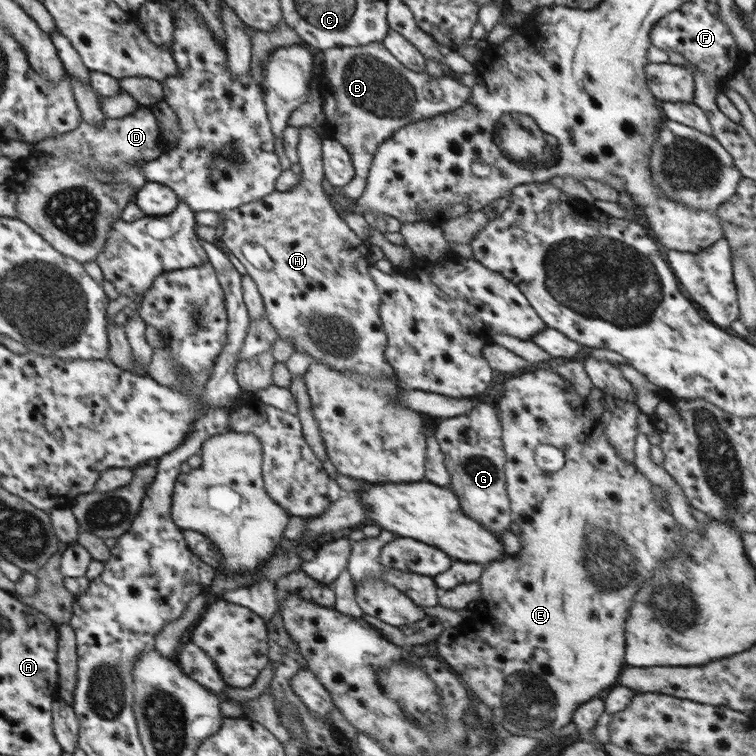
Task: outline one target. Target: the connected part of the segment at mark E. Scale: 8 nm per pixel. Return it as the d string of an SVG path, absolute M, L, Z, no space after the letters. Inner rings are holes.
M536 370L536 372L523 372L522 374L518 374L508 380L504 384L504 392L502 393L502 399L498 402L498 414L500 415L500 422L502 427L502 436L501 441L503 442L503 449L506 455L506 464L505 464L505 478L506 480L506 487L508 498L510 501L511 506L511 516L513 522L518 524L518 528L520 528L520 536L519 541L521 542L521 549L516 554L516 556L508 556L504 557L504 559L500 559L489 567L485 568L478 580L480 583L480 600L484 602L484 604L479 604L478 609L476 612L482 614L482 618L498 618L498 620L482 620L480 622L480 626L478 626L478 630L480 630L480 634L476 634L476 638L474 638L474 634L471 633L469 630L466 630L465 626L463 627L452 627L450 628L443 628L442 634L440 634L440 638L438 640L434 640L434 644L431 645L431 648L435 651L437 656L440 656L448 666L460 677L460 679L467 684L469 690L478 698L480 701L484 702L490 710L493 712L493 716L498 724L502 726L503 729L506 729L510 734L516 736L523 736L523 737L532 737L532 738L552 738L552 733L554 730L558 730L562 728L562 726L566 726L569 722L572 722L572 716L574 716L574 710L578 709L578 705L582 705L582 703L589 701L590 699L598 696L604 696L604 688L608 688L608 686L612 686L614 682L616 682L616 678L618 678L618 674L620 674L620 666L624 666L624 622L629 618L629 610L630 606L632 605L632 598L636 596L636 592L638 592L638 584L643 582L644 580L650 580L650 576L654 570L657 570L666 562L666 560L670 560L670 558L674 558L680 550L682 550L682 546L684 546L684 535L682 535L682 531L680 531L680 525L676 522L674 515L672 515L671 511L666 509L658 498L654 497L654 491L652 491L653 485L637 470L637 467L630 461L626 461L626 459L622 459L620 457L620 453L616 452L614 446L610 445L610 441L608 437L604 436L603 434L603 426L604 424L600 422L600 419L597 420L592 416L591 410L588 408L587 400L585 398L580 397L576 392L576 389L572 387L570 382L567 382L564 378L560 377L554 371L550 370ZM539 444L550 444L550 446L555 446L564 452L565 457L565 464L558 470L558 472L554 473L547 473L543 472L540 467L536 464L535 461L535 449Z

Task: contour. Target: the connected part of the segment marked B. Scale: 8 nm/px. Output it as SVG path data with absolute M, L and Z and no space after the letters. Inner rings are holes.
M382 41L355 47L334 47L323 51L322 74L326 78L323 111L327 124L334 130L332 139L344 147L351 156L355 168L354 178L340 193L351 199L362 196L372 166L374 153L384 140L410 123L429 119L438 114L459 109L468 101L472 90L452 77L434 77L426 71L419 73L406 68ZM424 84L438 84L438 102L424 95Z

